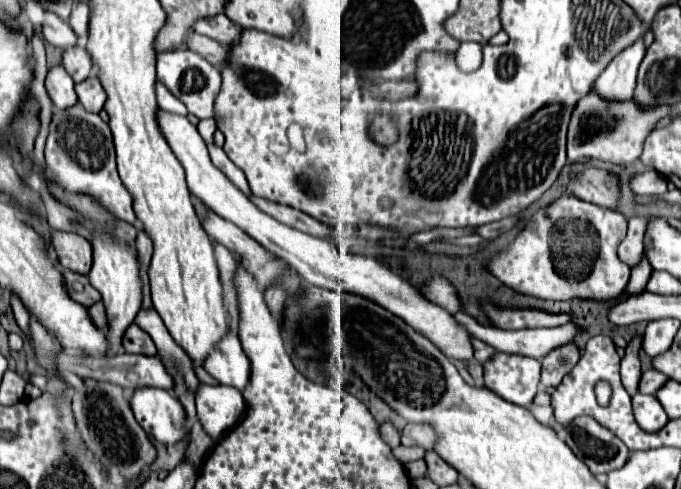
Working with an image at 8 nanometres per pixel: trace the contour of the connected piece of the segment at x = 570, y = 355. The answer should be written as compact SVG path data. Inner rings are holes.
M575 344L559 346L555 352L549 352L541 362L543 364L541 384L543 386L561 384L563 376L567 376L577 362L579 362L579 348L575 348Z

